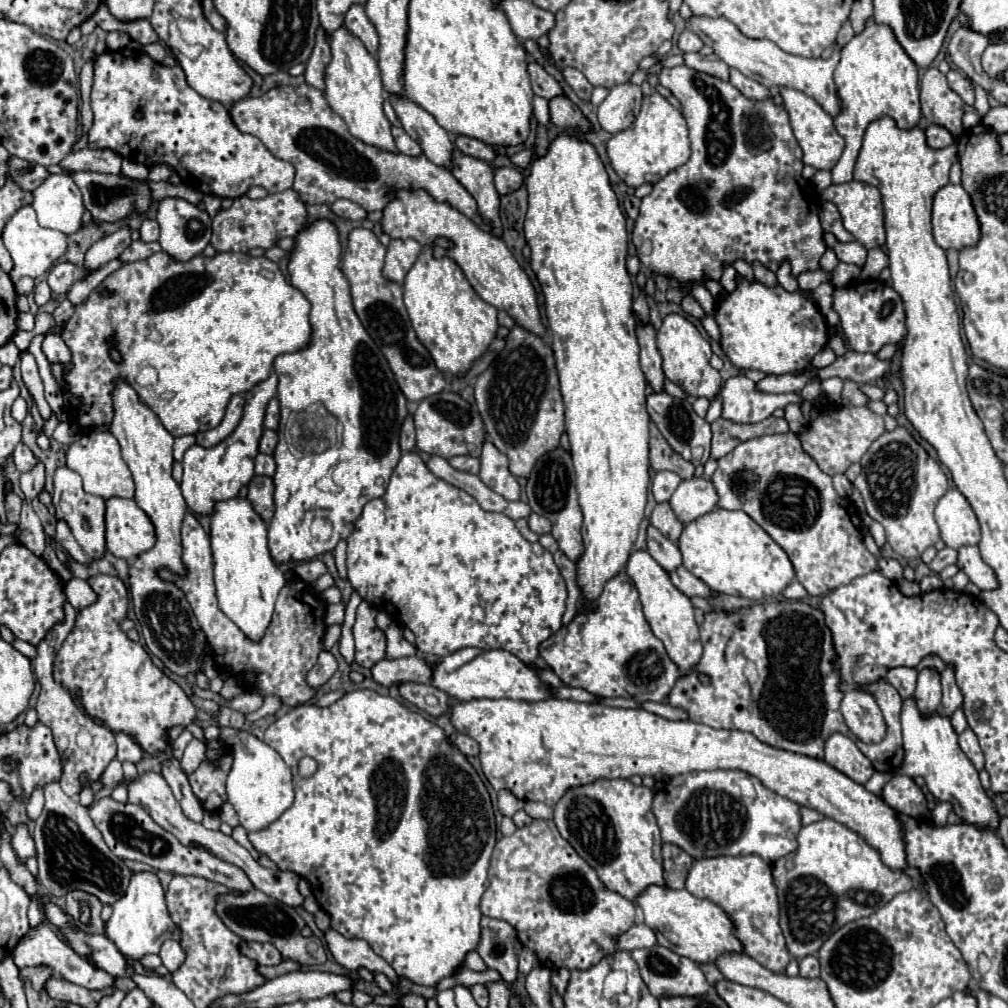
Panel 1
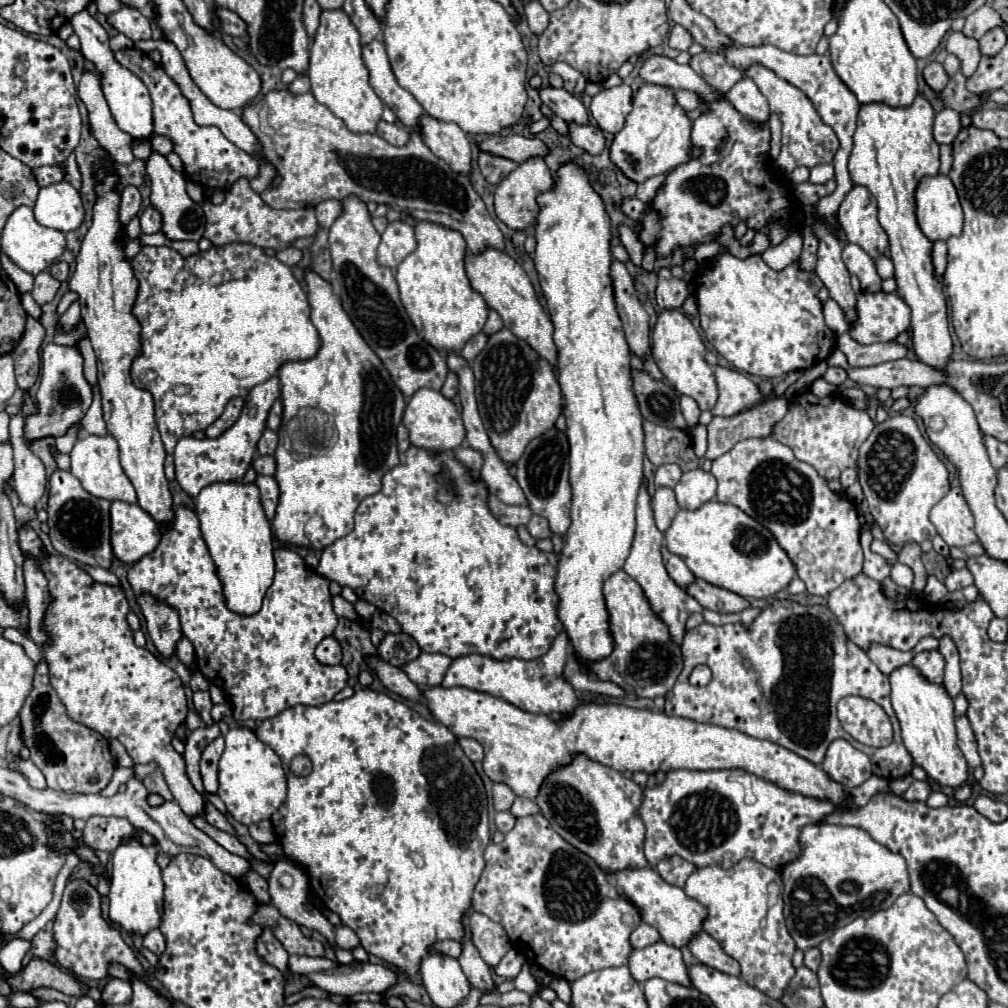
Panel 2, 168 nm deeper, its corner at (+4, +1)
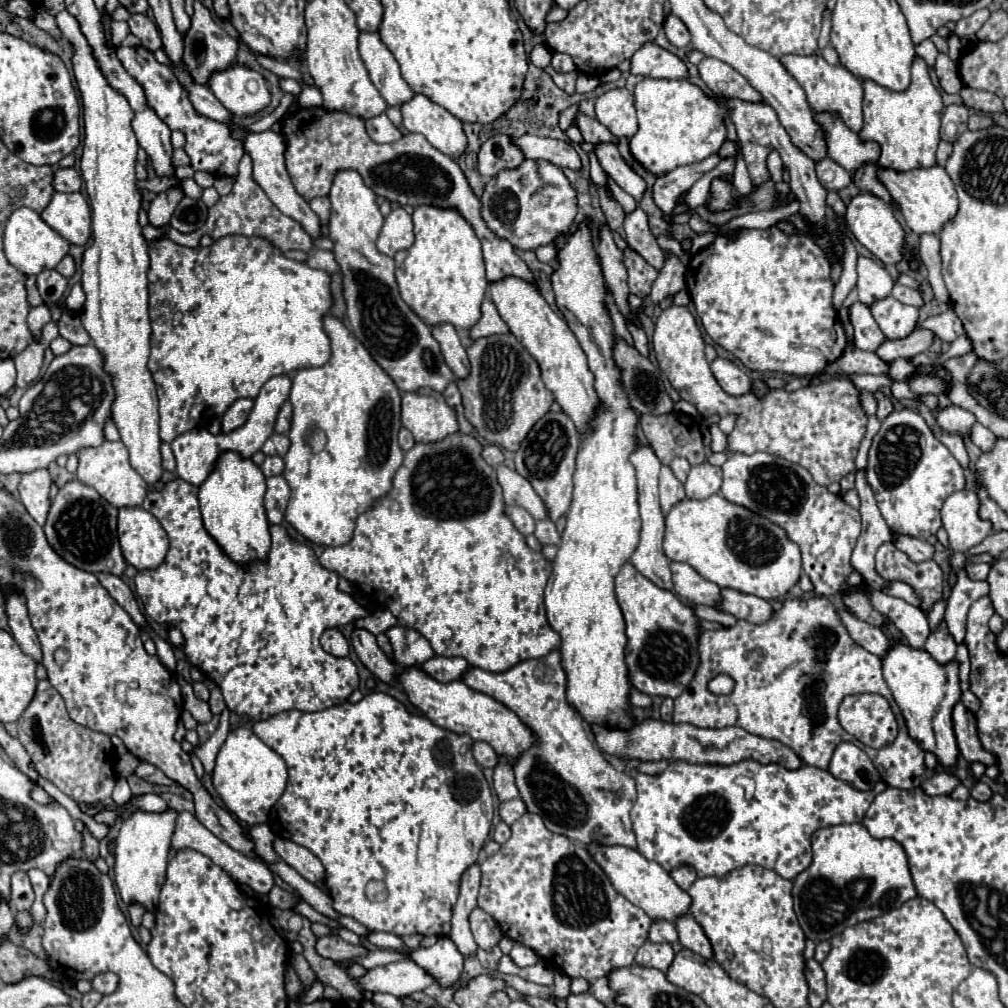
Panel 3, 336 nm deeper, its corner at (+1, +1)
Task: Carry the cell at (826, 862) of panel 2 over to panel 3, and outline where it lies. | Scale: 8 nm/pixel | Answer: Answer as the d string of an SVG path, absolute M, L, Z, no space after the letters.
M861 823L833 825L813 833L813 863L793 879L793 901L805 937L819 943L845 927L875 919L917 897L903 847L893 839L875 839Z

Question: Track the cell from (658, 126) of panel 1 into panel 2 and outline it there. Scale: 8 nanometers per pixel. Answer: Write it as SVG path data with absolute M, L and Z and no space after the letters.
M644 83L632 99L632 111L626 117L624 129L614 137L614 143L610 147L610 159L624 171L628 179L642 183L654 175L666 173L690 161L690 131L692 123L686 111L676 103L674 89Z

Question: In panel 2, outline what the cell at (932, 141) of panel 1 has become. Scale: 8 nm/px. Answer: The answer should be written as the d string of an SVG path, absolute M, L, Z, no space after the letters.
M942 109L936 115L936 121L934 121L934 139L936 139L936 143L940 143L940 145L948 143L950 145L954 141L954 137L962 129L960 117L962 117L962 113L954 111L954 109Z

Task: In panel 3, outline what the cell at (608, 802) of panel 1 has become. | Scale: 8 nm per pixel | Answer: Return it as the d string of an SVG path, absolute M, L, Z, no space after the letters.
M551 651L549 655L541 659L525 659L503 673L469 669L463 675L463 681L471 689L485 693L497 699L499 703L503 703L505 707L509 707L511 711L515 711L523 719L523 723L531 727L533 733L537 735L539 741L519 757L513 771L515 771L515 781L517 781L521 799L525 801L531 813L537 813L539 817L545 819L545 825L549 831L565 835L571 841L577 841L581 845L591 845L597 841L599 845L607 845L607 847L623 845L629 849L637 849L635 833L633 833L631 819L629 819L629 811L637 799L635 779L623 771L617 771L605 759L605 755L595 747L589 729L587 727L583 729L583 717L567 701L567 675L561 665L559 651Z

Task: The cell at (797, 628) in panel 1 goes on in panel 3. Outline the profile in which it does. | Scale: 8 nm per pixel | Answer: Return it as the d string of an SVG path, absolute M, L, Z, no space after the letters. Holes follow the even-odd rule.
M825 597L787 599L783 601L783 607L775 611L771 619L761 625L755 625L749 621L737 621L737 625L733 627L723 627L717 631L701 631L699 633L699 667L695 671L695 677L691 679L689 689L685 689L675 699L673 721L691 723L697 727L737 725L757 737L769 737L769 739L781 741L783 745L793 749L801 757L801 761L819 769L827 769L833 749L839 743L851 741L871 757L881 779L889 787L899 787L899 789L915 789L921 785L921 781L925 781L925 777L931 777L935 773L935 771L925 769L925 763L923 763L925 751L907 733L905 719L901 717L901 711L897 703L893 701L893 695L883 679L881 659L871 655L869 651L865 651L861 645L857 645L851 639L835 607ZM717 675L729 675L735 681L735 689L729 695L713 695L707 689L707 683ZM851 693L877 693L889 701L899 723L899 735L891 745L873 749L873 747L863 745L861 741L855 741L845 729L841 729L841 725L837 723L837 709L843 697Z

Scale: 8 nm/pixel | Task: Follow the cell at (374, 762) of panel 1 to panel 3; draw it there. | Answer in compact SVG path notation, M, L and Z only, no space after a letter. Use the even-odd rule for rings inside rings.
M369 693L365 695L359 703L341 703L333 705L323 711L315 713L305 713L305 711L283 711L273 715L267 721L259 721L253 725L255 735L269 745L273 751L277 751L289 769L289 781L287 789L281 795L281 799L273 805L269 813L269 825L271 831L277 837L291 839L303 847L307 847L325 867L325 885L329 889L329 895L333 899L333 907L339 915L343 917L353 917L359 923L363 923L371 931L387 931L393 935L411 935L411 933L421 933L421 935L449 935L451 933L451 911L453 905L459 897L459 885L465 869L477 863L479 851L483 849L489 831L491 831L491 819L493 819L493 801L491 801L491 791L489 783L483 777L481 767L475 763L471 755L471 745L473 739L469 735L457 735L453 731L437 727L433 721L421 715L411 715L403 703L399 703L395 697L387 693ZM467 745L467 751L463 753L461 747Z

